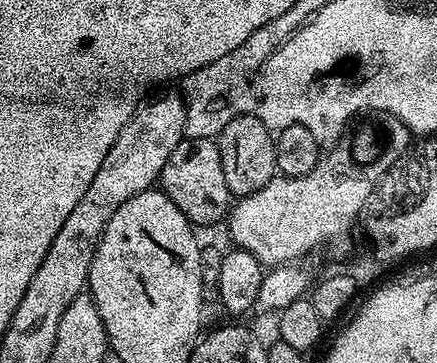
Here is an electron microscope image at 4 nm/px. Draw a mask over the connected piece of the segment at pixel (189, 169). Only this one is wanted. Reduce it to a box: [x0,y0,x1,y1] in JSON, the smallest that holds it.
[159,138,231,227]

